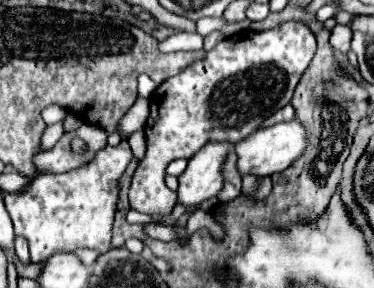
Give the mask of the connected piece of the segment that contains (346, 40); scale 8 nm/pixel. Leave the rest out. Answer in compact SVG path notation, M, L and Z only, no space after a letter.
M336 25L332 29L332 37L330 37L330 43L334 49L342 51L342 53L348 53L350 49L350 41L352 41L352 29L346 27L346 25Z

